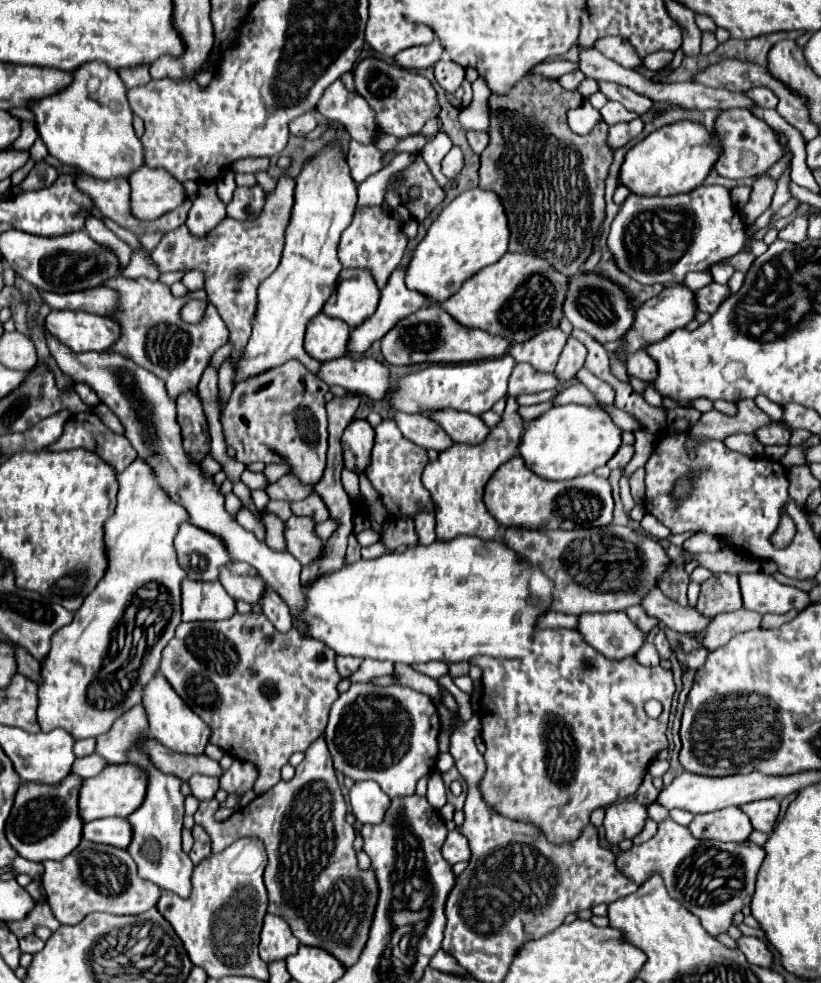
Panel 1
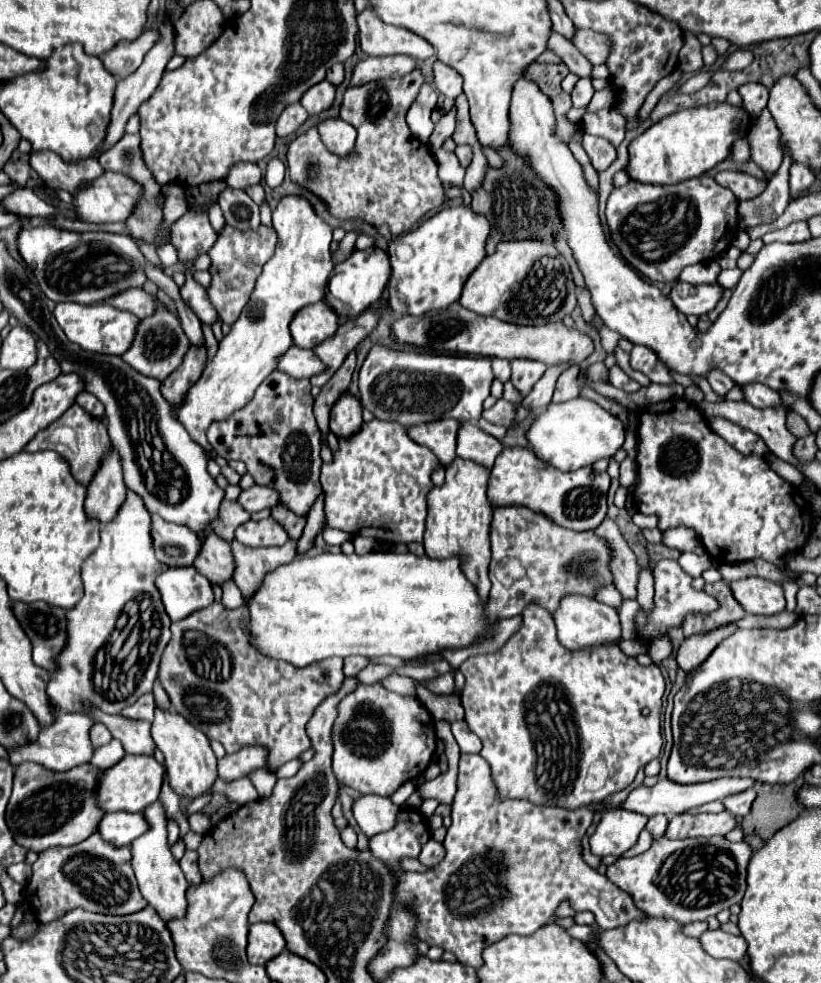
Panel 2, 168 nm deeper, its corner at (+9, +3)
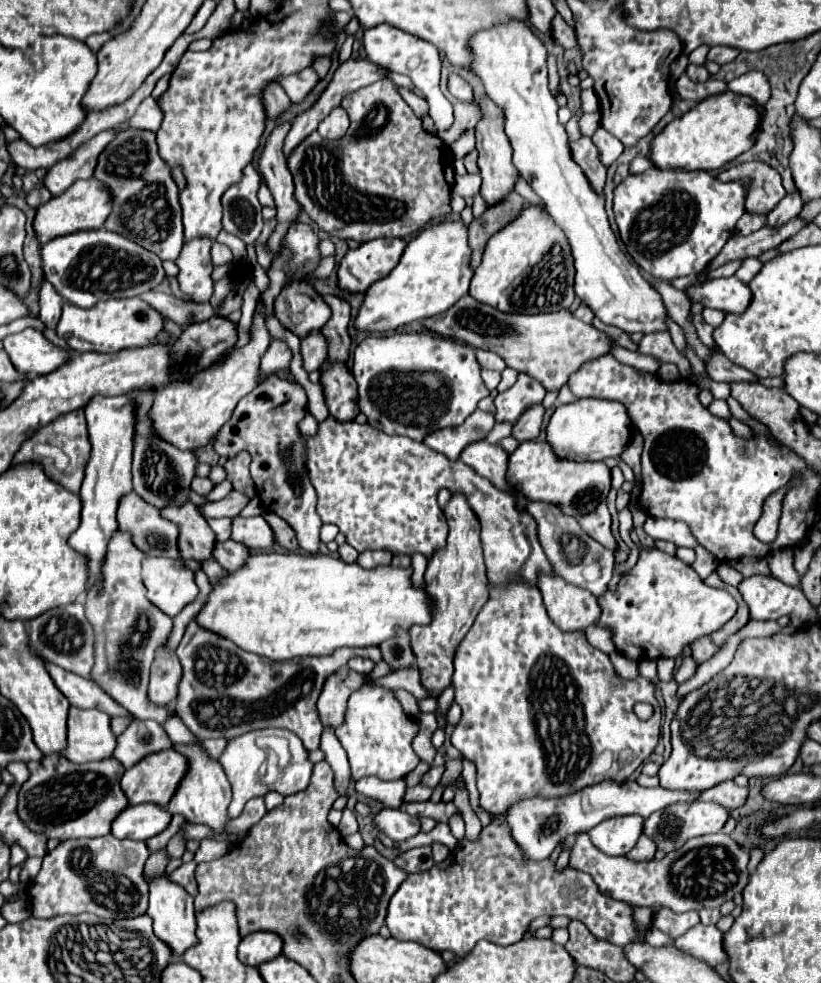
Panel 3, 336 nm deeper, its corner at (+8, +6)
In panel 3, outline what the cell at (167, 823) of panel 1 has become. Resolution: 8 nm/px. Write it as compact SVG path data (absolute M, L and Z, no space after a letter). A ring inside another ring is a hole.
M163 872L159 876L143 876L149 884L149 910L147 914L153 918L153 930L155 934L167 942L173 950L173 954L181 956L187 948L197 944L195 938L195 908L193 908L193 896L181 890L177 882L169 882L169 874Z

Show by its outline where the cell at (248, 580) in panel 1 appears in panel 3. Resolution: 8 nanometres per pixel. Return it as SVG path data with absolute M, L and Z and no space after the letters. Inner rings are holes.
M187 502L181 508L161 510L165 518L175 522L179 528L179 550L183 560L209 560L213 558L213 546L217 542L215 532L209 528L205 516L193 502Z

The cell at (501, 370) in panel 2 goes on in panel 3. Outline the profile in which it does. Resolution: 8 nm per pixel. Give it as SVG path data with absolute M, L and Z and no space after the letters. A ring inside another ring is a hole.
M477 350L477 360L483 368L489 368L489 370L497 370L497 372L503 372L505 370L505 362L503 358L499 358L497 354L493 352L487 352L487 350Z

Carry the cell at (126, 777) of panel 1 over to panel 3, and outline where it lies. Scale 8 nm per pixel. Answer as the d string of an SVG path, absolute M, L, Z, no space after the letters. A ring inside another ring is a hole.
M161 750L161 754L149 754L141 762L137 762L137 766L127 768L121 778L121 790L125 792L131 806L143 804L143 802L167 806L167 802L171 800L173 792L177 790L181 778L185 776L185 772L187 772L187 760L179 752Z

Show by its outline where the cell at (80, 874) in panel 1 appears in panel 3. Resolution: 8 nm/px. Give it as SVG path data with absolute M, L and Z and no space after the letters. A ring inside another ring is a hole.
M111 834L61 842L55 850L47 852L37 878L27 888L33 916L53 918L59 914L91 912L105 920L119 920L145 914L149 890L143 880L143 866L147 856L149 848L145 842L117 840Z

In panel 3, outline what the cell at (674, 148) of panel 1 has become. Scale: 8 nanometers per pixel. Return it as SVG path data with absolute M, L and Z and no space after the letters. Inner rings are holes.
M723 92L701 100L683 116L671 120L653 140L649 160L661 170L715 170L749 150L757 138L759 112L753 98Z

